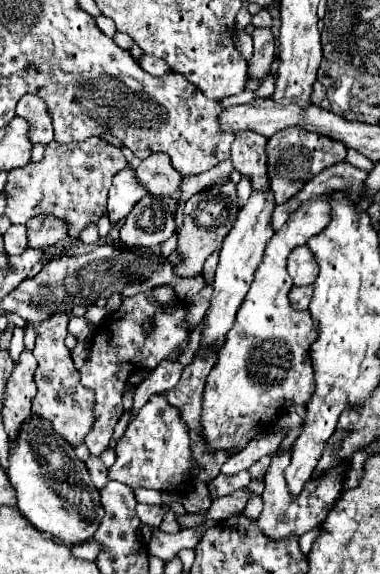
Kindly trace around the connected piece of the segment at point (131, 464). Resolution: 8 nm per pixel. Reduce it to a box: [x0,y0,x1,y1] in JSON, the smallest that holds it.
[109,395,197,495]

